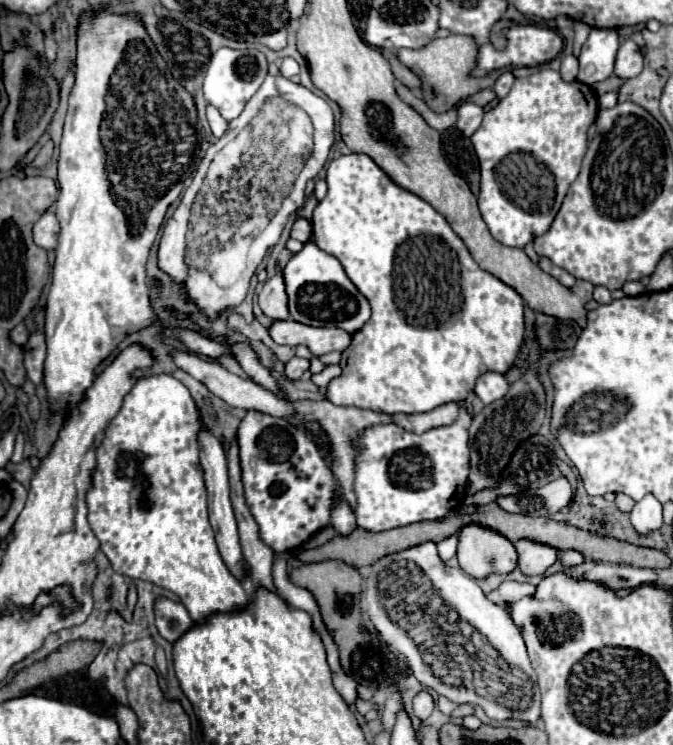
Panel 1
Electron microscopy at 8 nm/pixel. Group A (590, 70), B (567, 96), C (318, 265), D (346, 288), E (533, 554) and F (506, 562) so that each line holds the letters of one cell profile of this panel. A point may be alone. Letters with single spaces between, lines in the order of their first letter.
A
B
C D
E
F

